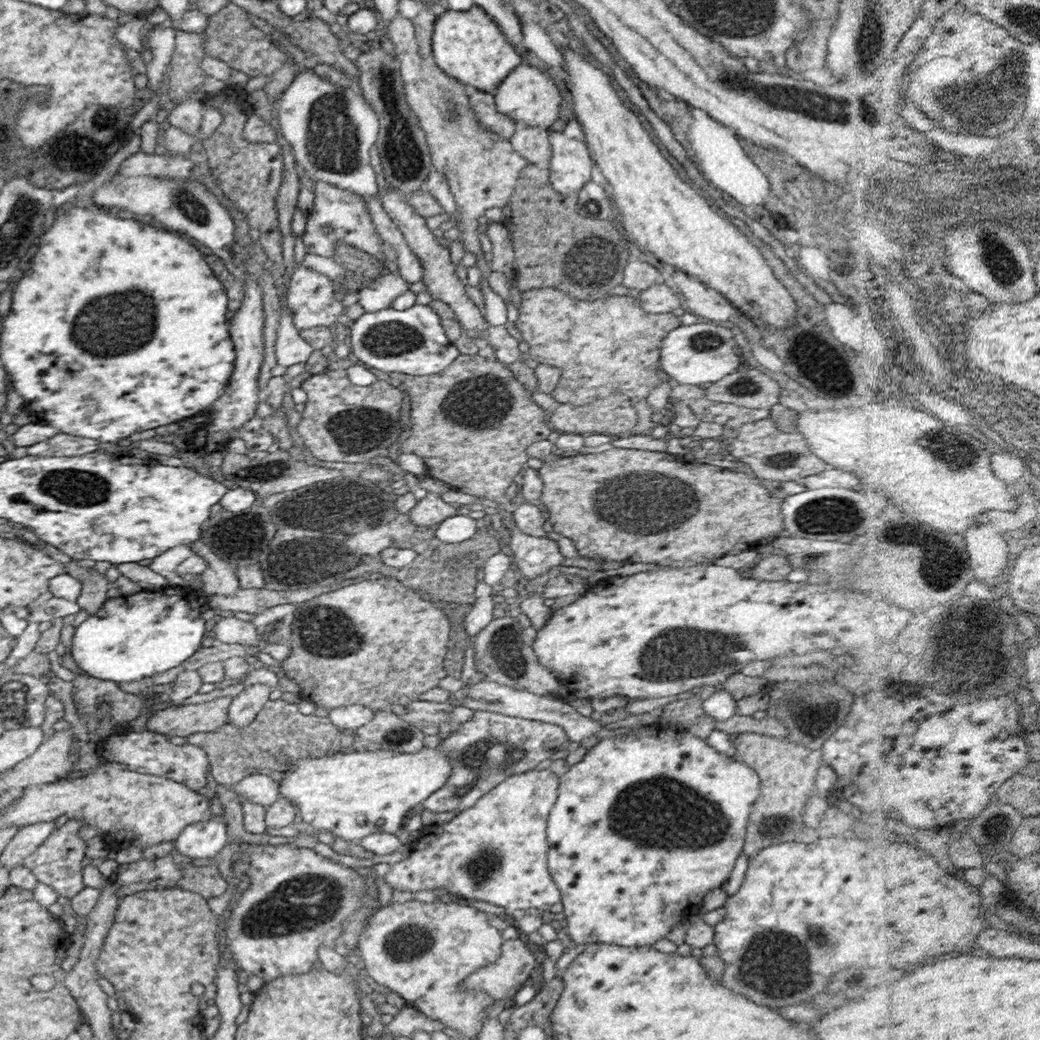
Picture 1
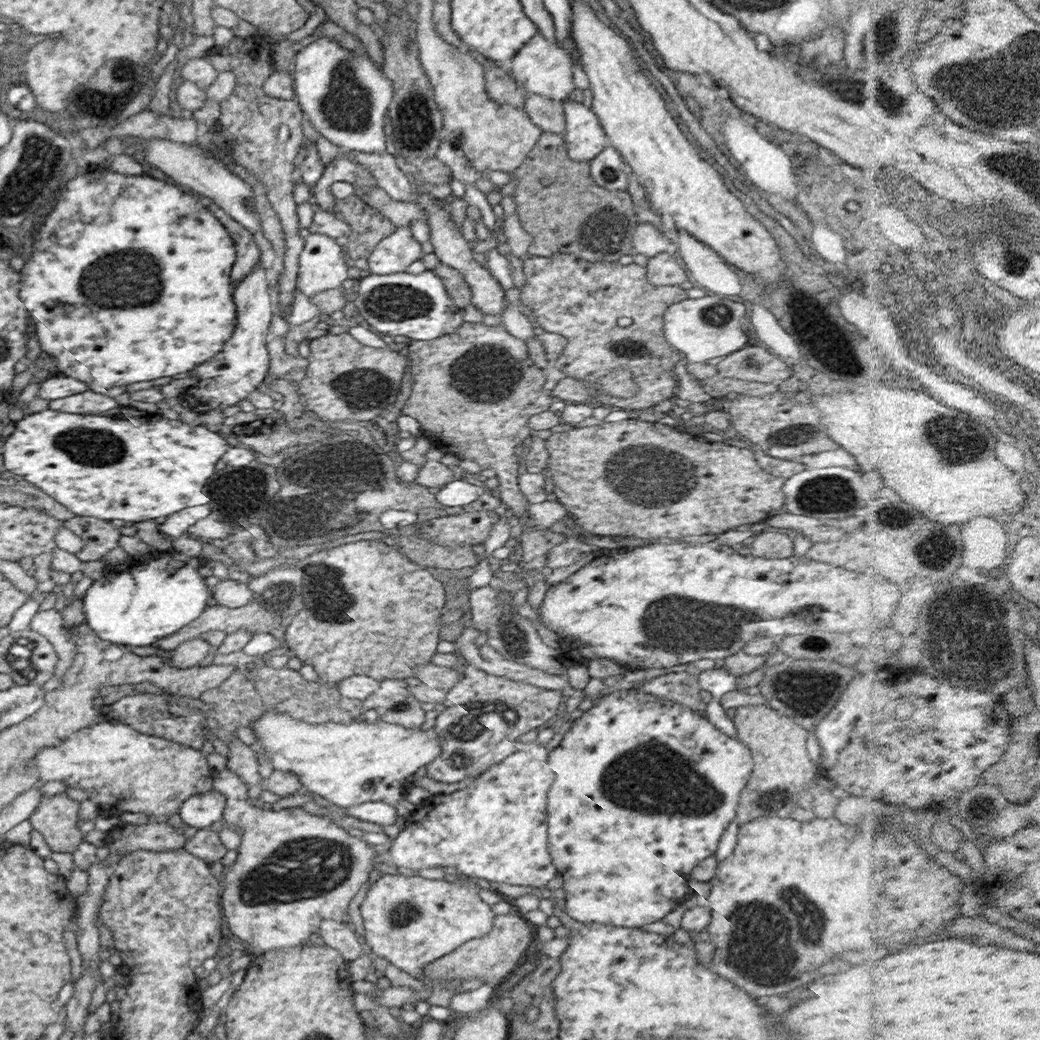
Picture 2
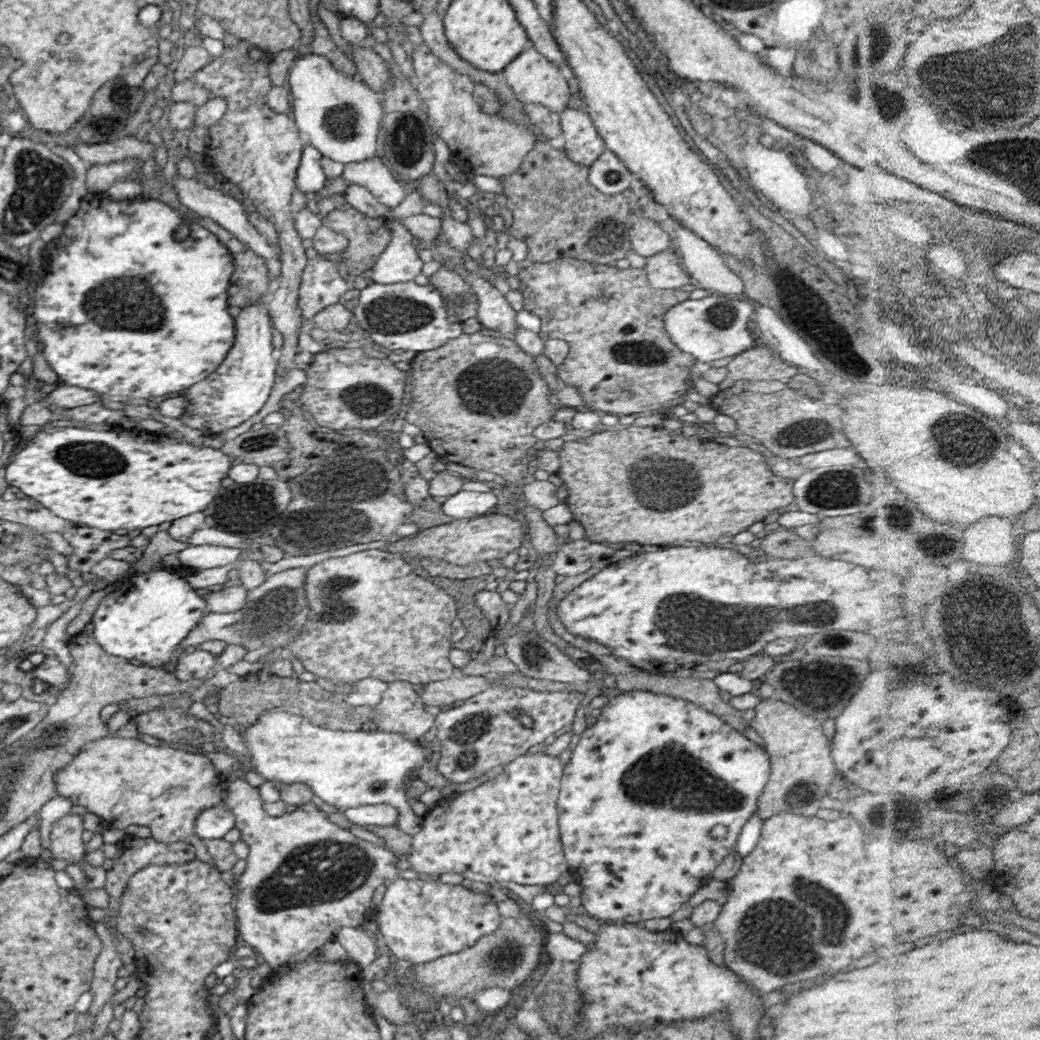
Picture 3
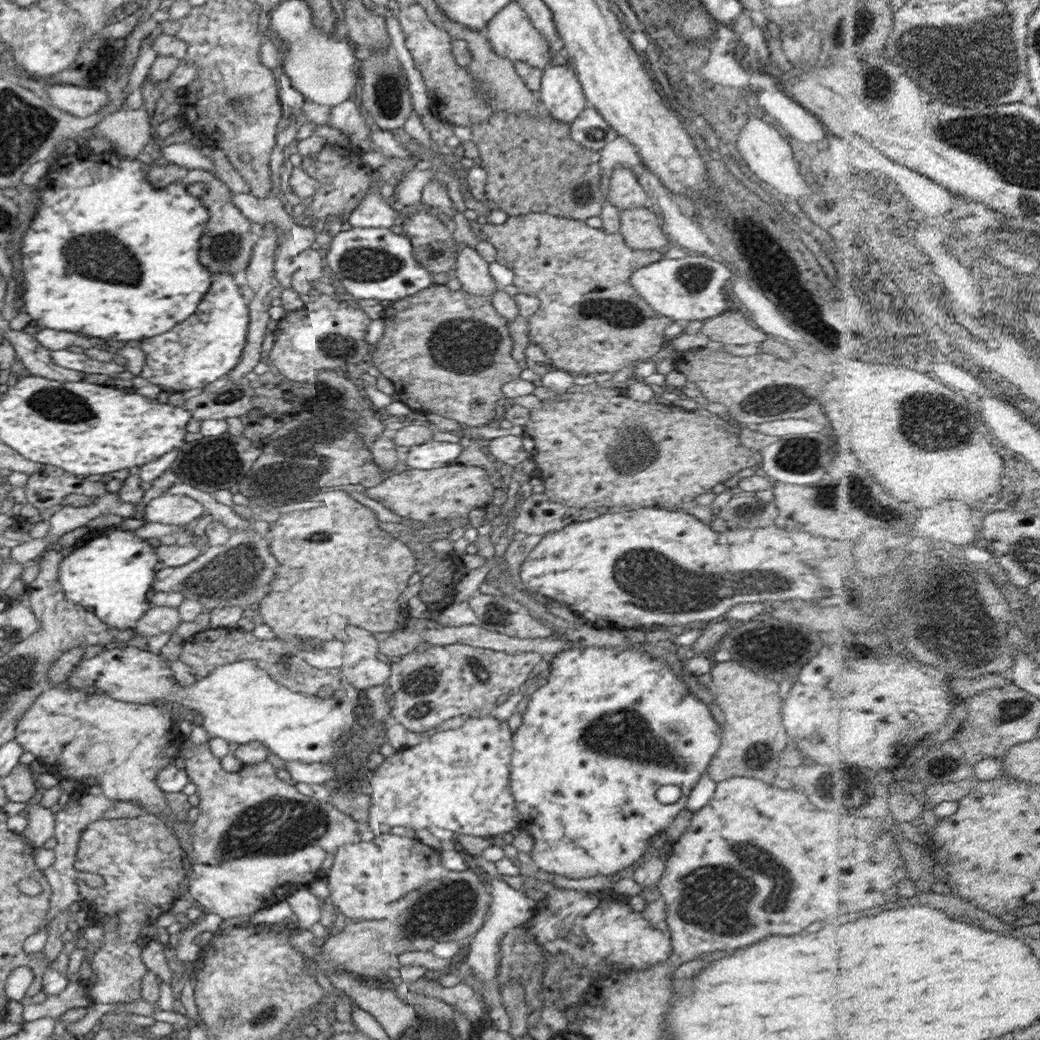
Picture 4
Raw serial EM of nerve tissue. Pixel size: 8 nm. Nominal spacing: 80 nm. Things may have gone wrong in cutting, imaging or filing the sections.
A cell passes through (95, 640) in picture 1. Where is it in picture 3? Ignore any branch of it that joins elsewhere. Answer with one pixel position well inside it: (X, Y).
(146, 619)

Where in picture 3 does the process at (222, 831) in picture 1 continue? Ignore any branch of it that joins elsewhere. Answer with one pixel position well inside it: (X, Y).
(215, 823)

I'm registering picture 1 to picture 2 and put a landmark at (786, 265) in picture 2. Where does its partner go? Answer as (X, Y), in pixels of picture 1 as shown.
(777, 289)

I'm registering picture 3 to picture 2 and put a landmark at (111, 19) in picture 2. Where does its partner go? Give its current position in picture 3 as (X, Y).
(104, 38)

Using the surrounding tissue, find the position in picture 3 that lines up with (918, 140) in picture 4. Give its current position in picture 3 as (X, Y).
(939, 168)

